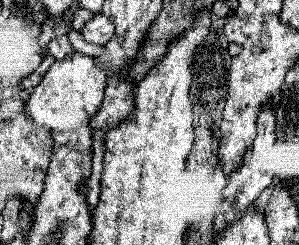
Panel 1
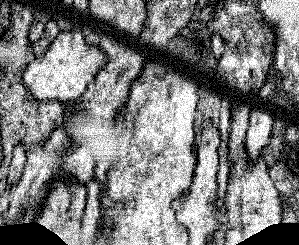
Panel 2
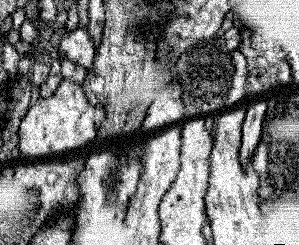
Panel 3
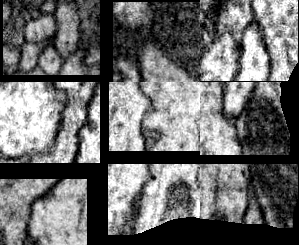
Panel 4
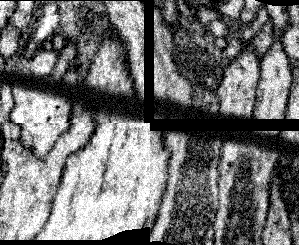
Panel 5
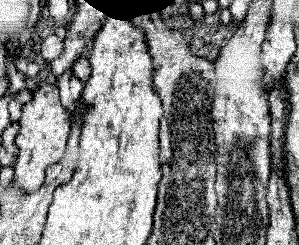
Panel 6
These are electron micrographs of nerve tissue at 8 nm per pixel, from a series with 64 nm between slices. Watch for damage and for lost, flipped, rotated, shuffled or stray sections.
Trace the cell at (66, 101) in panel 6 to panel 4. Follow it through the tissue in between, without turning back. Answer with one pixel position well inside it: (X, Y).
(51, 63)

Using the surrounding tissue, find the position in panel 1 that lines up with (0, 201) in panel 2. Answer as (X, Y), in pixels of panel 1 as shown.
(0, 229)

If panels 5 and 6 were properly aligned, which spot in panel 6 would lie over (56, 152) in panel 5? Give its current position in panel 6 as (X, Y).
(48, 182)

